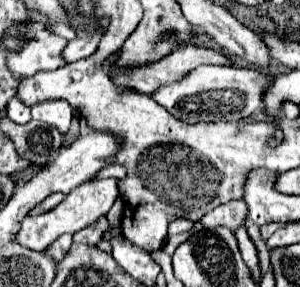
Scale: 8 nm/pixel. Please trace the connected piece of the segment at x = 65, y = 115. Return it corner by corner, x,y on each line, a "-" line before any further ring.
42,102
38,106
32,106
32,120
52,124
62,134
66,134
72,120
72,106
68,102

